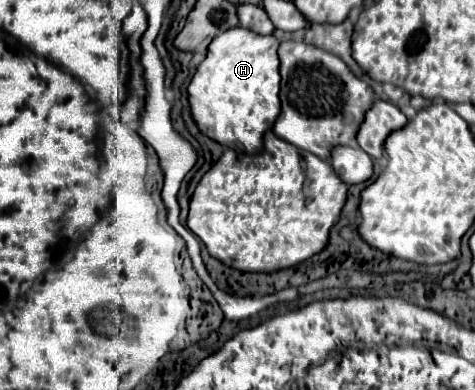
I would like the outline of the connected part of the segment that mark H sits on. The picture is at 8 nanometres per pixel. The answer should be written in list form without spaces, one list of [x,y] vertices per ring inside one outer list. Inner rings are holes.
[[[243,27],[229,29],[211,41],[209,53],[187,89],[193,117],[203,135],[239,153],[261,153],[263,135],[281,113],[277,49],[275,35],[257,35]]]

